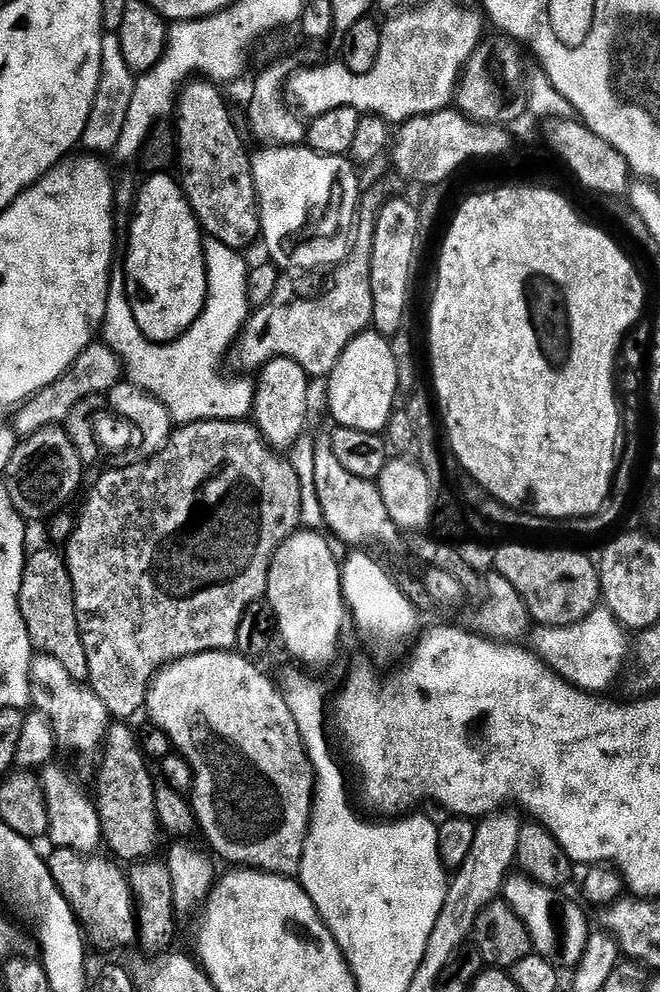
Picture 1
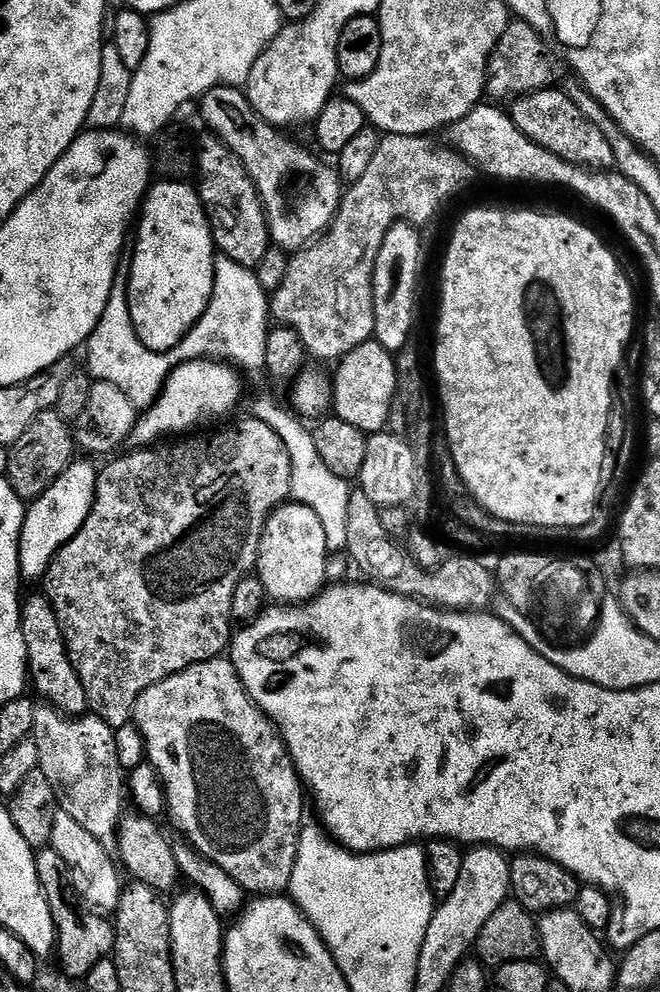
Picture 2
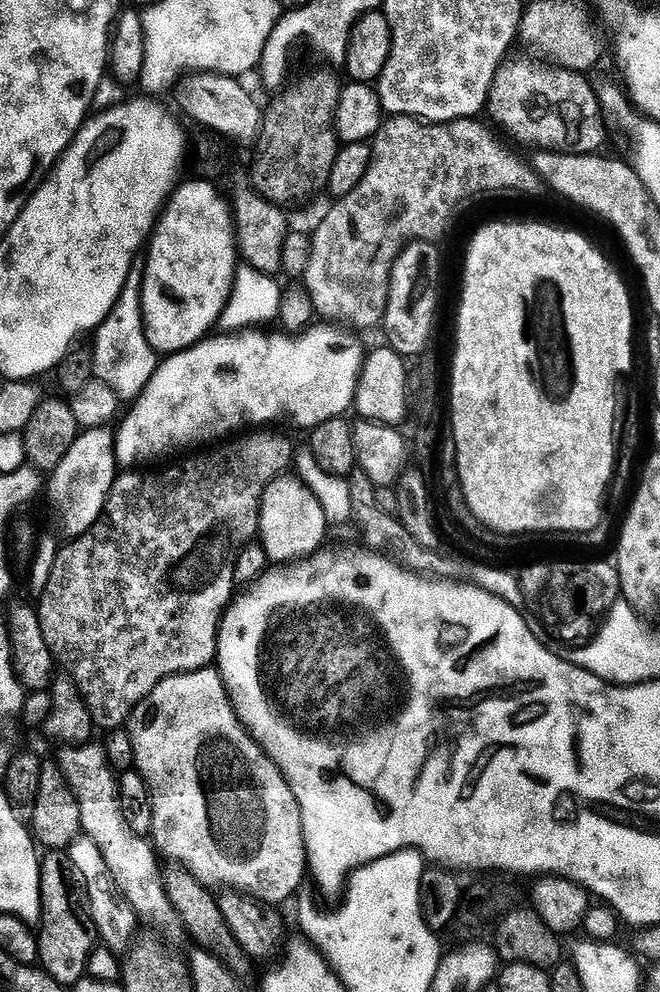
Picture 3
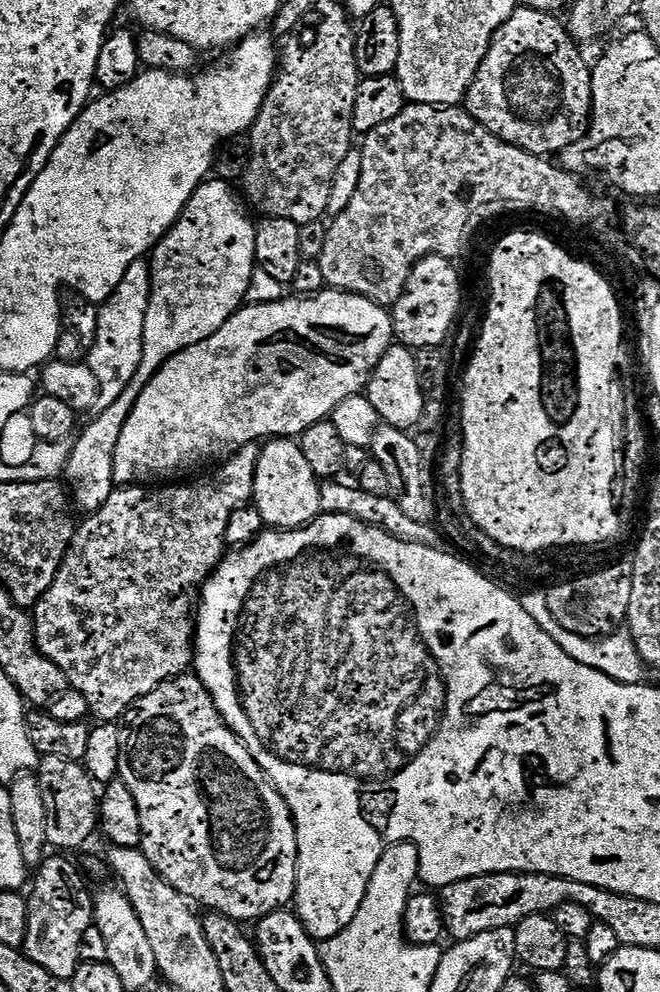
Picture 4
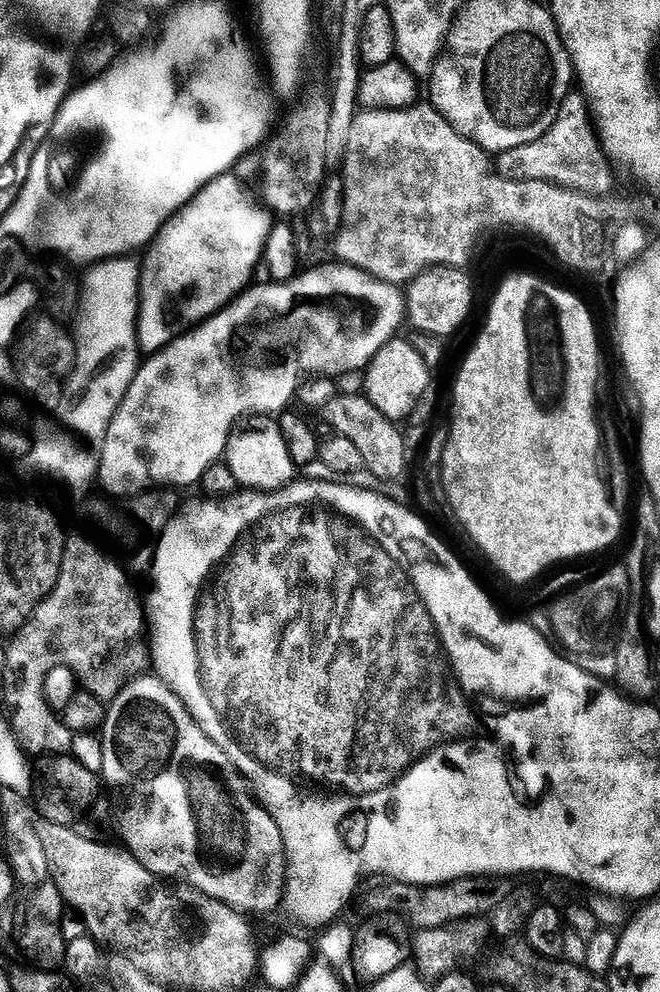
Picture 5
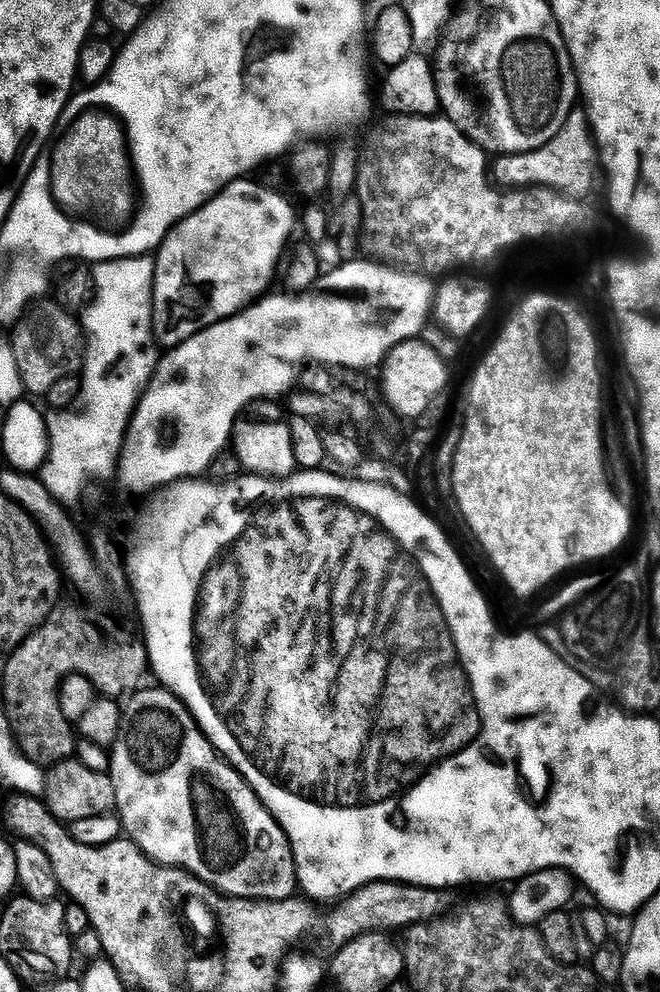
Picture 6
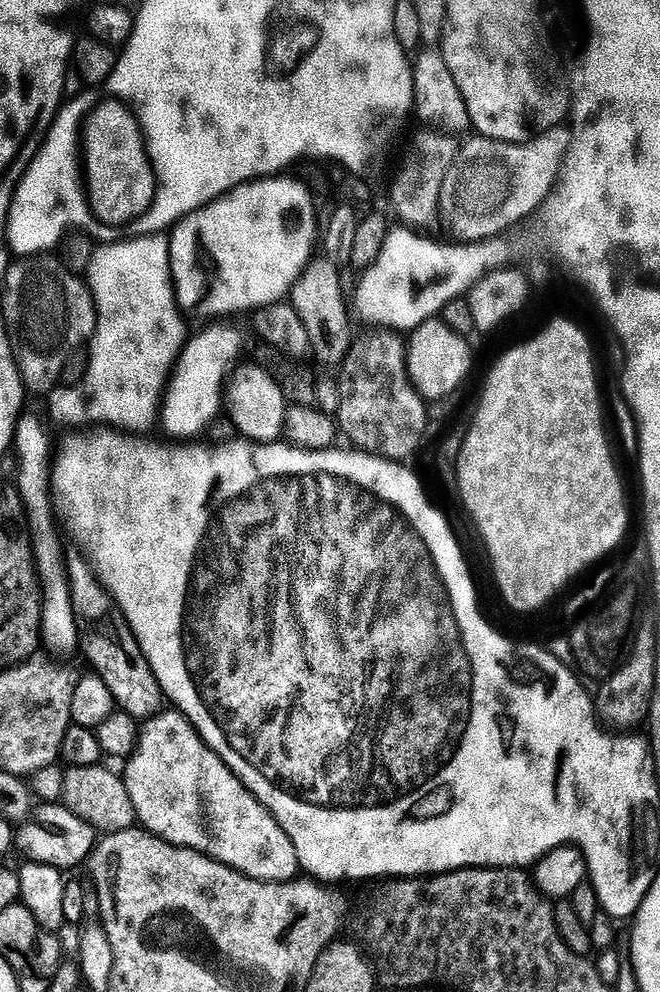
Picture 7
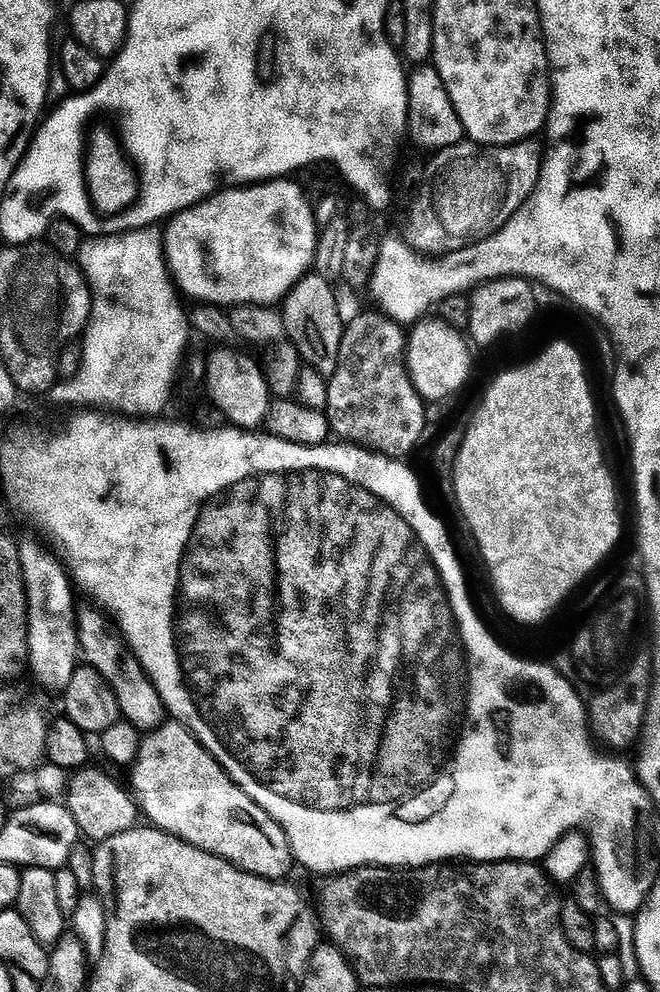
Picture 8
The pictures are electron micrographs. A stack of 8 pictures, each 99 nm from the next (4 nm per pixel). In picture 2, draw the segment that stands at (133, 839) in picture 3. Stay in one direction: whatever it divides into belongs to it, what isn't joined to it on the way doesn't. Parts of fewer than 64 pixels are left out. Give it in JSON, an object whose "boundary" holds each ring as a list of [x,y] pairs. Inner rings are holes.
{"boundary":[[[49,704],[36,708],[31,737],[38,746],[39,771],[46,774],[57,792],[61,811],[112,850],[117,847],[120,821],[124,816],[124,776],[117,733],[94,714],[86,718],[70,717]]]}

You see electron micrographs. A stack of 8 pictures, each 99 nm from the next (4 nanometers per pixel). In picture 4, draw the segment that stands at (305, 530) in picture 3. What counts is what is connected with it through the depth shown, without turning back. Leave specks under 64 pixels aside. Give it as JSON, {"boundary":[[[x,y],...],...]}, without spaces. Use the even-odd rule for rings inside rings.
{"boundary":[[[274,438],[261,447],[252,487],[252,504],[267,527],[276,530],[300,528],[321,515],[319,488],[319,479],[293,439]],[[258,480],[266,482],[264,488]],[[258,492],[264,492],[264,496],[258,496]]]}

